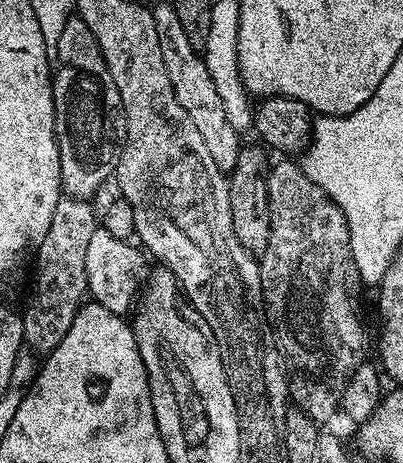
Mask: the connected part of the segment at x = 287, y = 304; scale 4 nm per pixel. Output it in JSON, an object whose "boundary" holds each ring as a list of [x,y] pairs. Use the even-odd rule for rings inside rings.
{"boundary":[[[279,161],[283,162],[275,167],[272,165],[267,175],[271,235],[267,251],[258,259],[263,305],[275,339],[275,349],[279,351],[285,367],[290,401],[304,410],[315,423],[324,424],[335,413],[340,413],[345,384],[364,361],[363,326],[355,315],[355,302],[347,287],[347,281],[355,274],[349,248],[349,228],[339,207],[303,175],[296,163],[295,166],[291,163],[294,161]]]}

